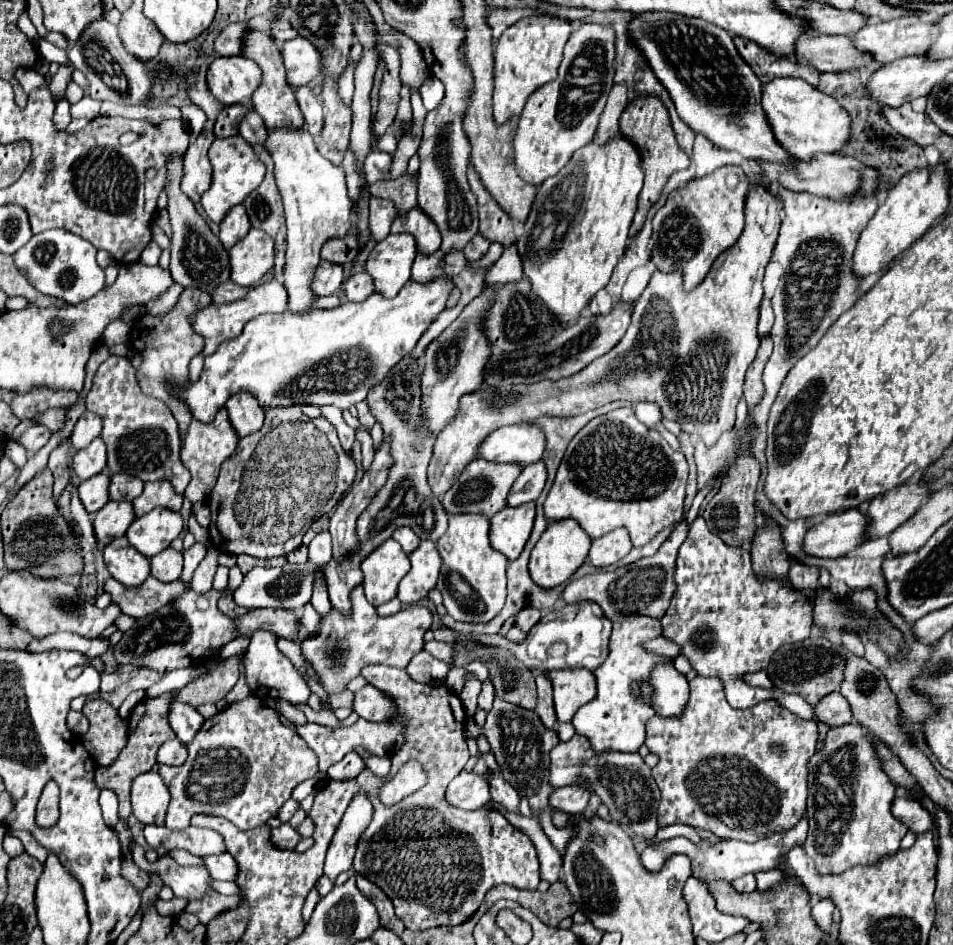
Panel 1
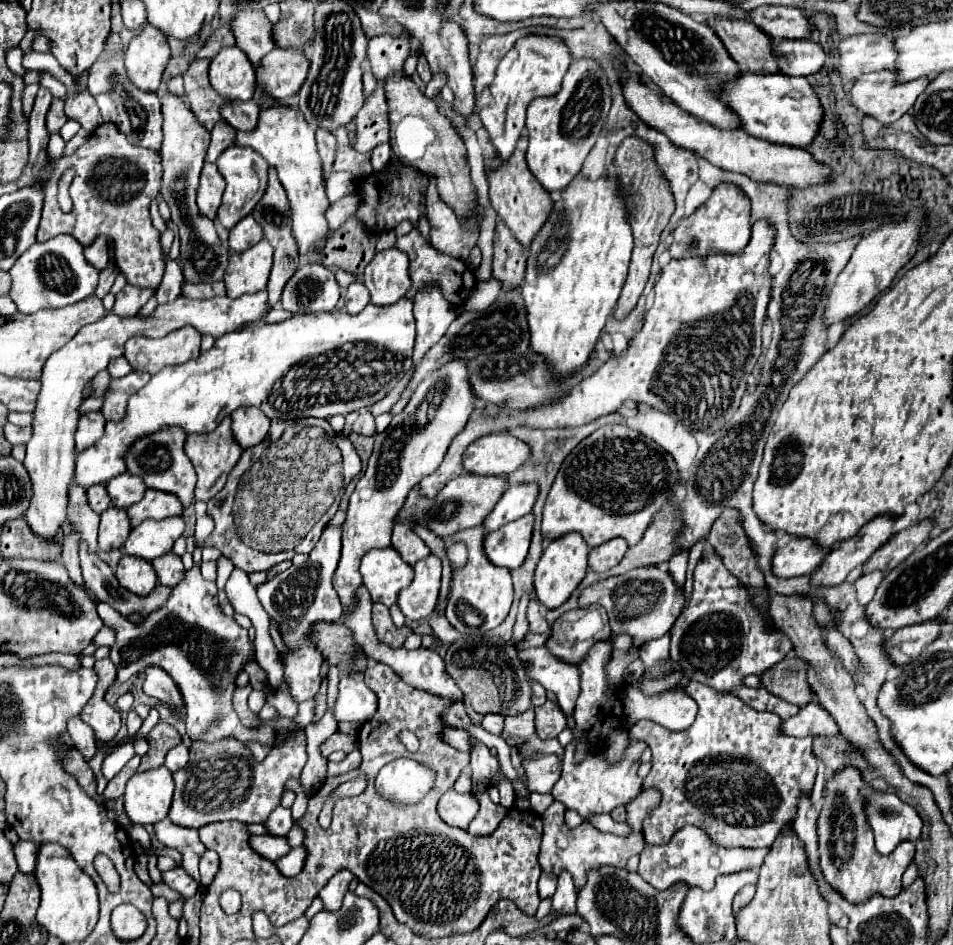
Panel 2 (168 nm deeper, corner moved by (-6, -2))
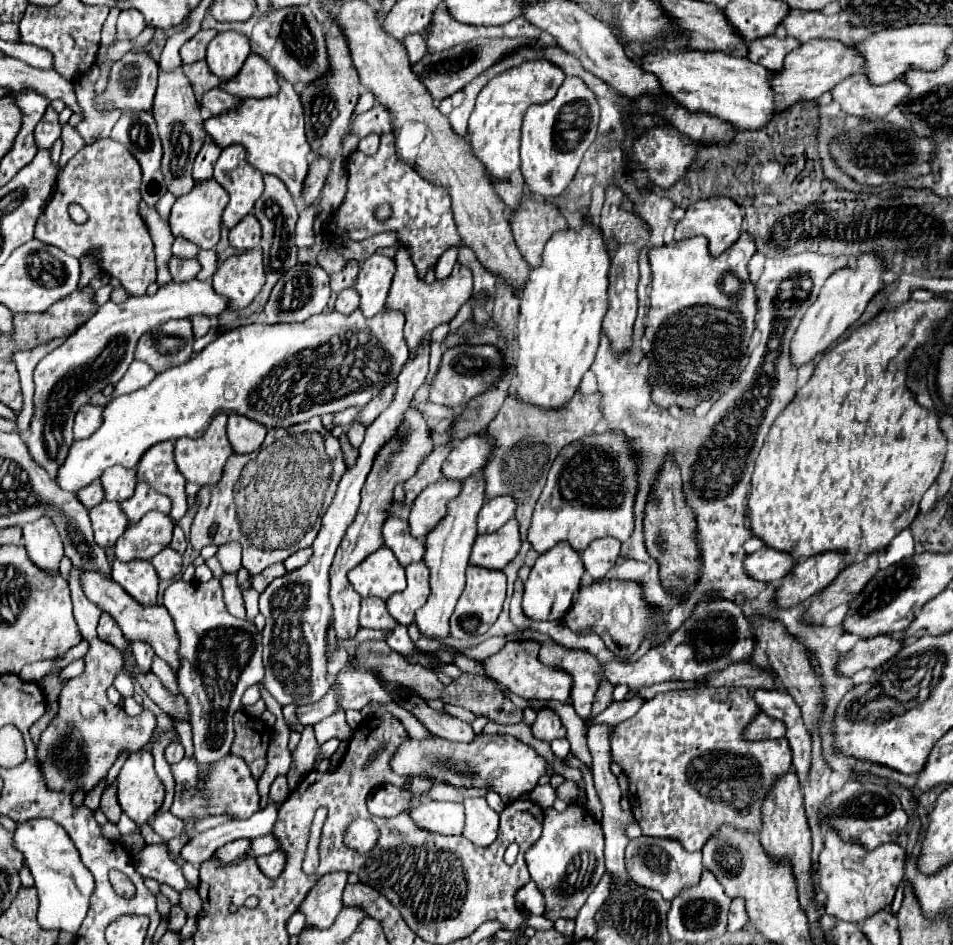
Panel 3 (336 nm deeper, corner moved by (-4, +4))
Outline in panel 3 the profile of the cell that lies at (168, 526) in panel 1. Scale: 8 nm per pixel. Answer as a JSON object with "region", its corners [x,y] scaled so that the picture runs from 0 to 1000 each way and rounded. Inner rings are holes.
{"region":[[[155,542],[147,552],[132,559],[122,574],[122,590],[128,595],[157,593],[180,571],[183,550],[176,544]]]}

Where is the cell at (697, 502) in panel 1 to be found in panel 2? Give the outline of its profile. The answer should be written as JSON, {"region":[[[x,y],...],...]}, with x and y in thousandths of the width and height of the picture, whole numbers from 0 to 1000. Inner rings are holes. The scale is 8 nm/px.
{"region":[[[717,582],[704,588],[702,593],[702,605],[705,608],[711,622],[717,623],[720,615],[723,583]]]}

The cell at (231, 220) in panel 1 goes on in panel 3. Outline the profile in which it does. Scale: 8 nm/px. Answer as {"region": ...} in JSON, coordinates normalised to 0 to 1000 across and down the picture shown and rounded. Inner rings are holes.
{"region":[[[267,226],[256,229],[243,243],[241,243],[241,258],[250,265],[264,265],[273,258],[273,237]]]}

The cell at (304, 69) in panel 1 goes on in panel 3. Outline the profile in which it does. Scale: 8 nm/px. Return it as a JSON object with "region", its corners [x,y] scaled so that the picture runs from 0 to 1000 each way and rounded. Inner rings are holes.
{"region":[[[262,57],[256,66],[254,74],[246,85],[239,85],[231,89],[233,95],[241,97],[250,104],[279,104],[288,102],[292,97],[292,76],[279,68],[271,57]]]}

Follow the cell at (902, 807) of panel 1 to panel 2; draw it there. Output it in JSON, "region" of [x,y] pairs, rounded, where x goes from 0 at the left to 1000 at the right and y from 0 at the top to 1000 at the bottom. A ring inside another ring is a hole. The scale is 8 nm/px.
{"region":[[[911,840],[907,847],[907,859],[917,880],[919,899],[928,906],[944,891],[961,891],[961,887],[965,887],[965,863],[955,853],[949,853],[940,840]]]}

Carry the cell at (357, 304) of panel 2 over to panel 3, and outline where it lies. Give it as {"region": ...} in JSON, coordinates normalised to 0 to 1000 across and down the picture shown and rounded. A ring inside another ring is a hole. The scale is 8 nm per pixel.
{"region":[[[363,305],[355,311],[355,317],[353,317],[353,328],[359,330],[359,332],[367,332],[376,326],[376,309],[371,305]]]}

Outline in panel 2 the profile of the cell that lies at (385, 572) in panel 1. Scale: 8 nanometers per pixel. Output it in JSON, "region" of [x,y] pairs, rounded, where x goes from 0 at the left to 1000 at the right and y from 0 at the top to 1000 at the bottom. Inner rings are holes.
{"region":[[[411,580],[388,582],[380,590],[378,607],[390,631],[390,637],[399,637],[403,641],[411,641],[418,626],[434,612],[432,599],[428,599]]]}

